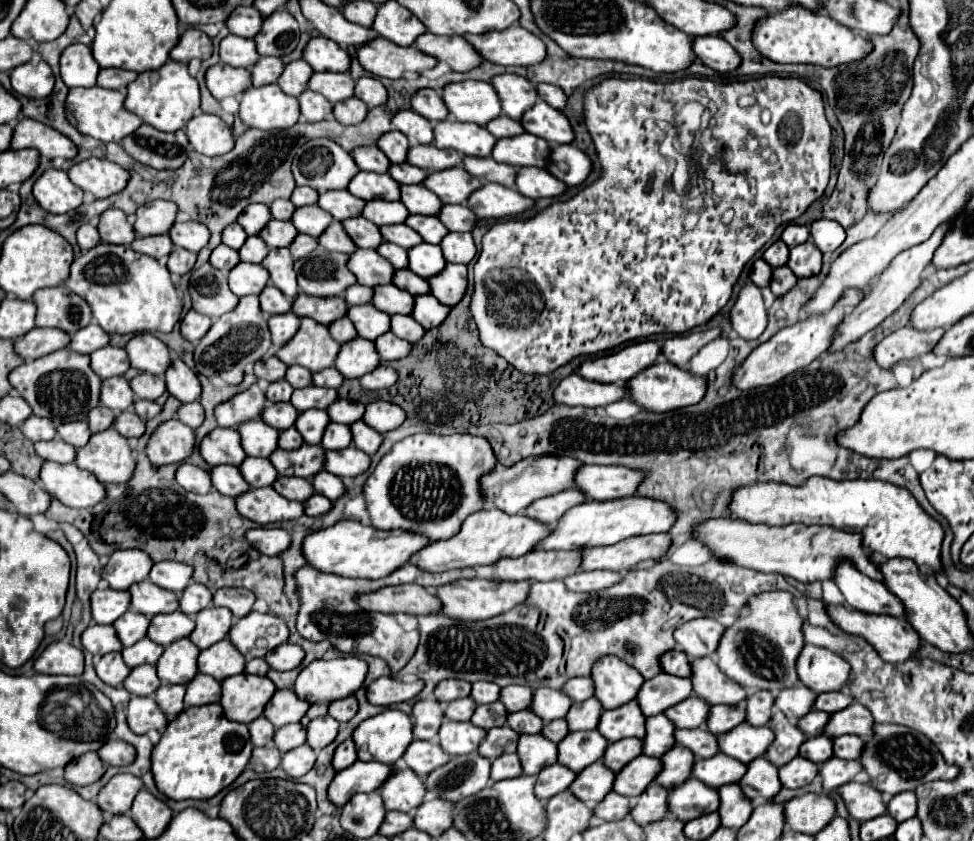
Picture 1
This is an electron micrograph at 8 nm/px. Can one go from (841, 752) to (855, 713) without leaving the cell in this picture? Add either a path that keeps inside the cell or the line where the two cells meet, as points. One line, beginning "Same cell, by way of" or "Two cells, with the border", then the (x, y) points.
Two cells, with the border (833, 739), (836, 739), (838, 736), (843, 736), (846, 734), (866, 738)

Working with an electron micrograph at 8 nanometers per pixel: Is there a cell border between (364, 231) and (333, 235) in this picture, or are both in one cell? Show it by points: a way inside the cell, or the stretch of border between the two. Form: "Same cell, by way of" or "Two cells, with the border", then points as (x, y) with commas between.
Two cells, with the border (342, 223), (344, 225), (344, 230), (352, 237), (352, 240), (354, 240), (354, 244), (357, 244), (358, 248)

